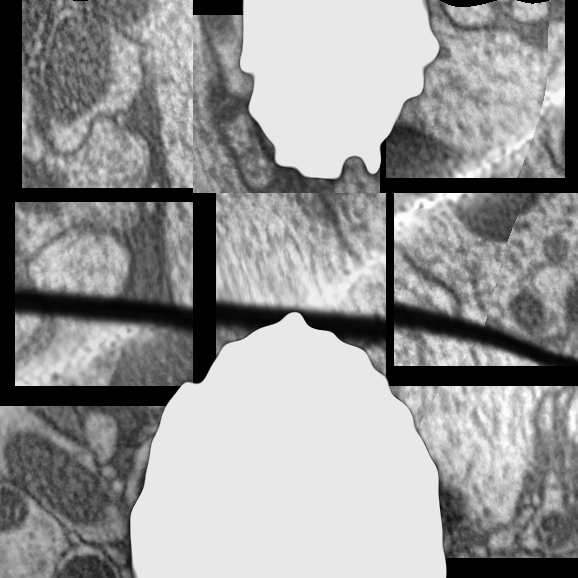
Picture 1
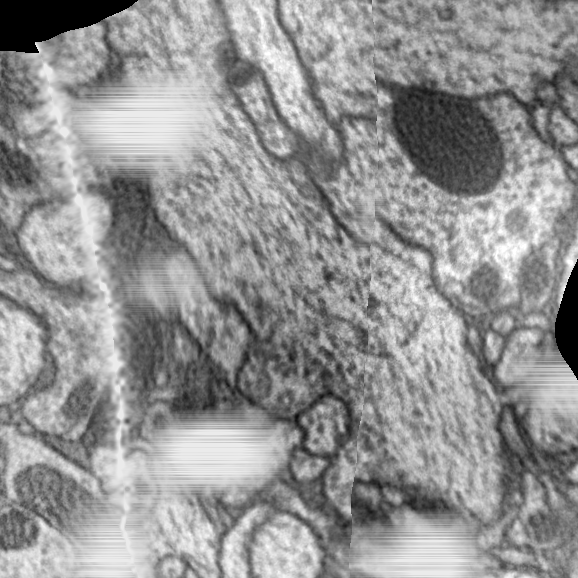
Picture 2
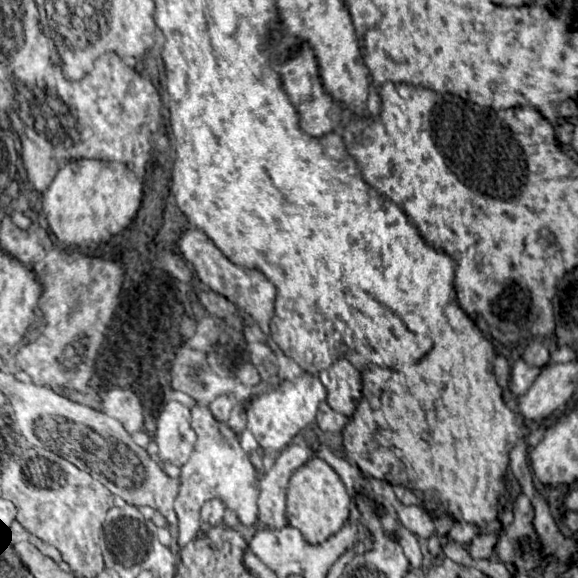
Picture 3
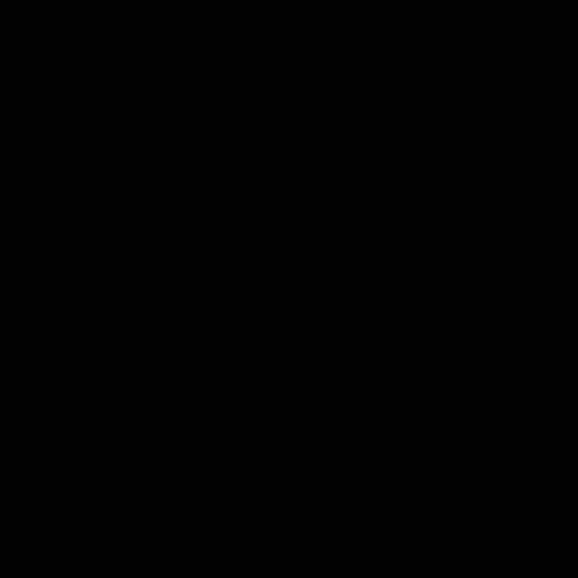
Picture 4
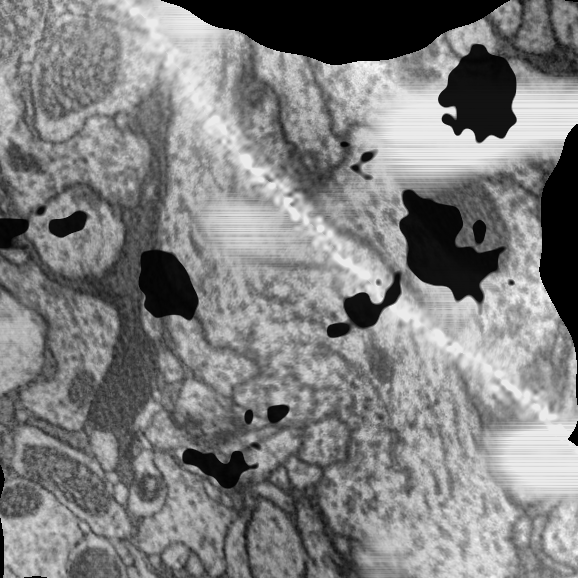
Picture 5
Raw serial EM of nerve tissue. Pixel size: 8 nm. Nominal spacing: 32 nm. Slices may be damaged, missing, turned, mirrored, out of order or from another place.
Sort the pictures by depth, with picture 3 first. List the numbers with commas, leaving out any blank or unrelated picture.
3, 2, 1, 5

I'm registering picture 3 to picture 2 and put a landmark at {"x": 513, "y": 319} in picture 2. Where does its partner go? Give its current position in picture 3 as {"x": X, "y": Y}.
{"x": 546, "y": 352}

